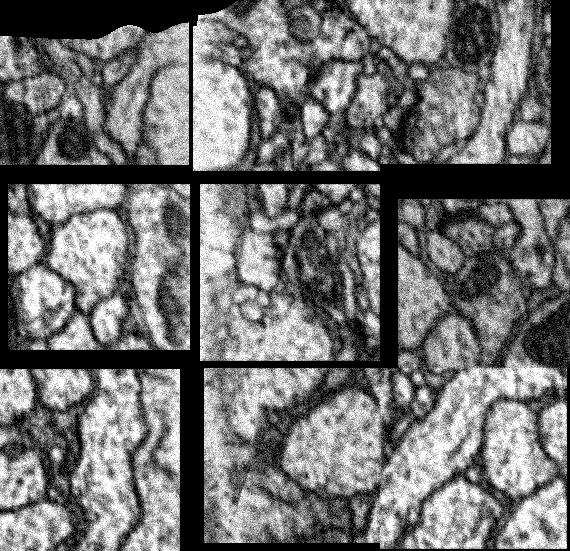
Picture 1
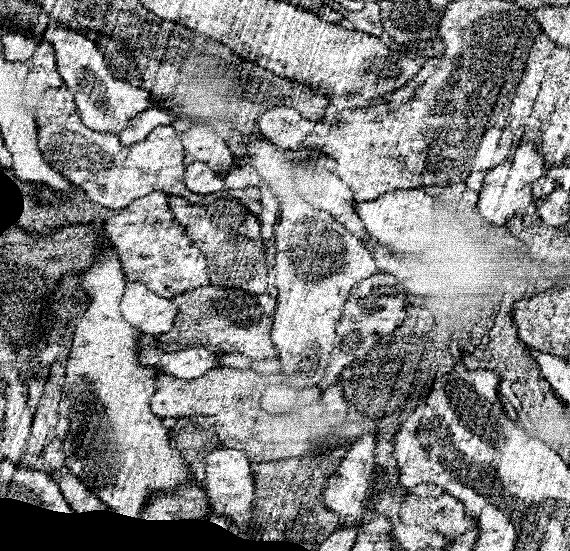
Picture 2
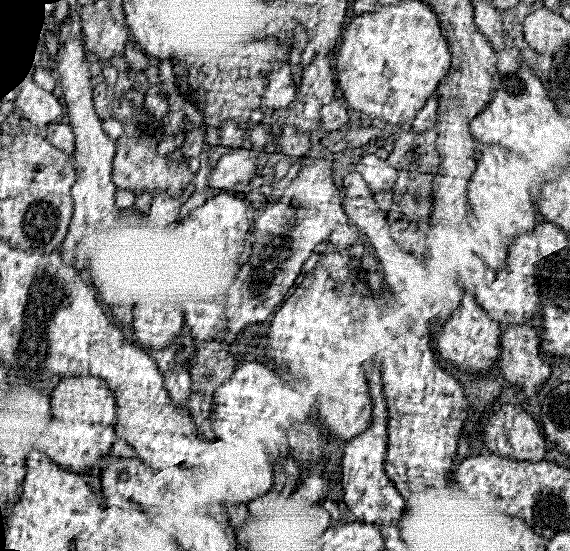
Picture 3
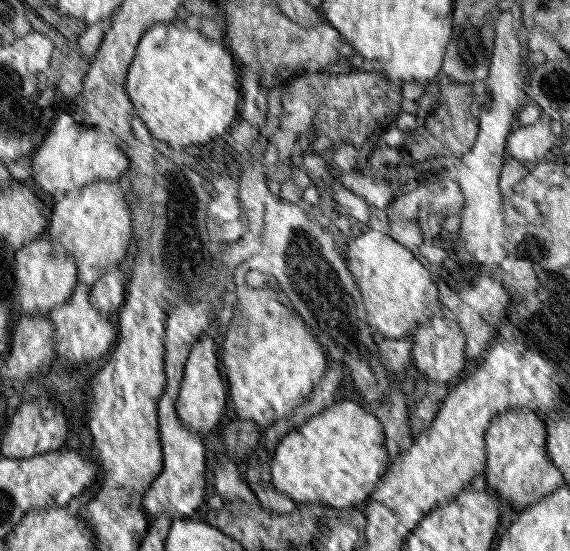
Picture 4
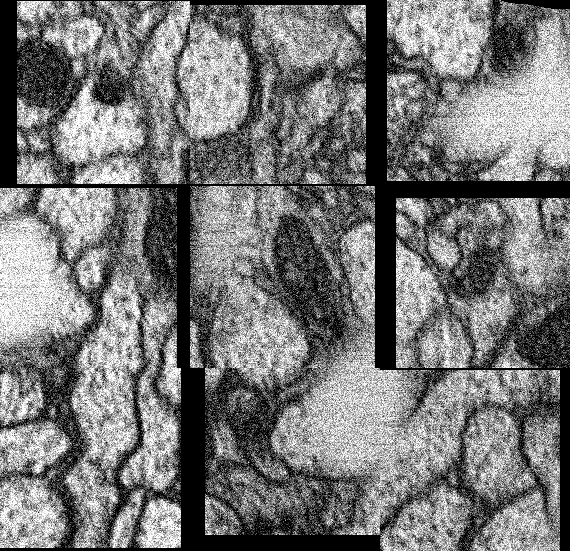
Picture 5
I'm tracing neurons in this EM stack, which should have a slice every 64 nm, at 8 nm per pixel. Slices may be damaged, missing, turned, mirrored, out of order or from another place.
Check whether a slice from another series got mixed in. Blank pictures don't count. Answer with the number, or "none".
2

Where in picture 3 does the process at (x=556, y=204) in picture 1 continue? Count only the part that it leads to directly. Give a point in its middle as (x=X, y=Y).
(x=59, y=135)

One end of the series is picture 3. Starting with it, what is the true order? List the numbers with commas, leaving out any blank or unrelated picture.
3, 4, 5, 1

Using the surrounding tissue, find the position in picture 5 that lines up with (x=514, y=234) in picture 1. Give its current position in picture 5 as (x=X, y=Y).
(x=513, y=231)

